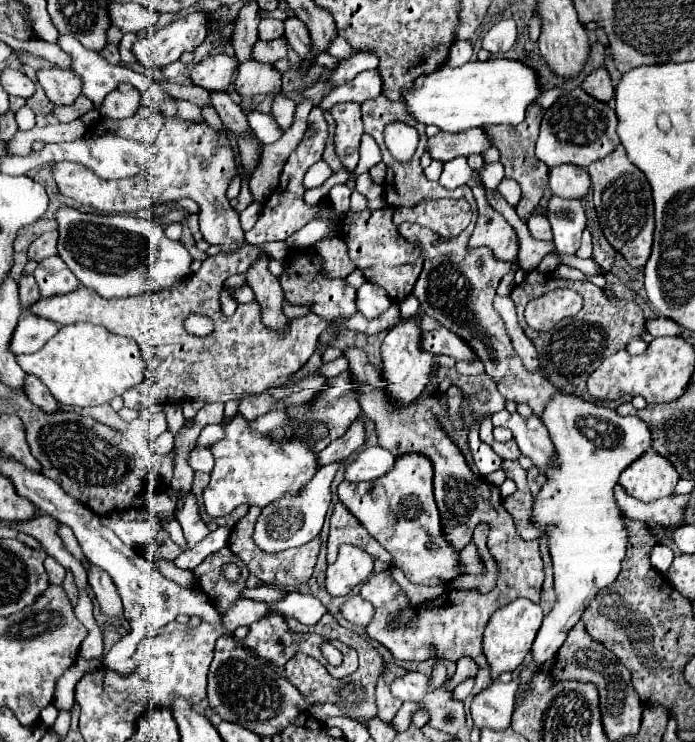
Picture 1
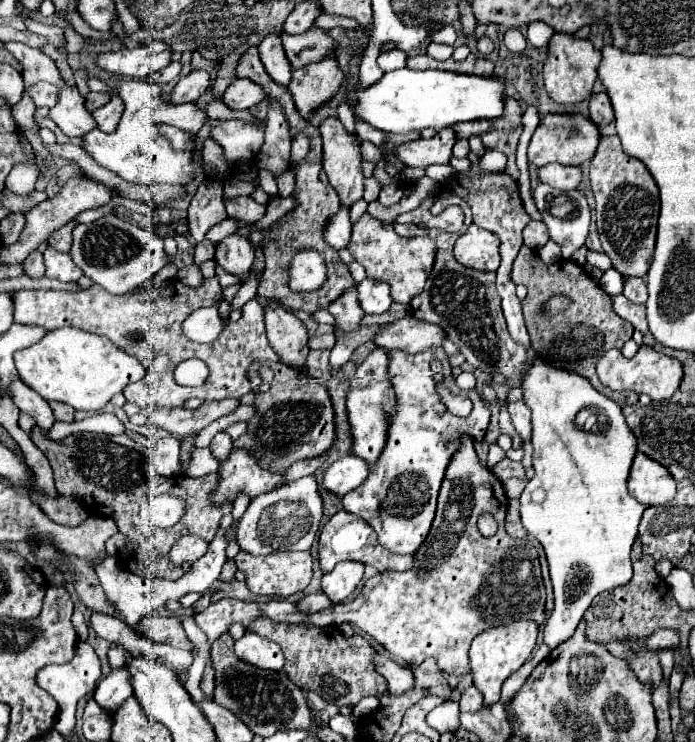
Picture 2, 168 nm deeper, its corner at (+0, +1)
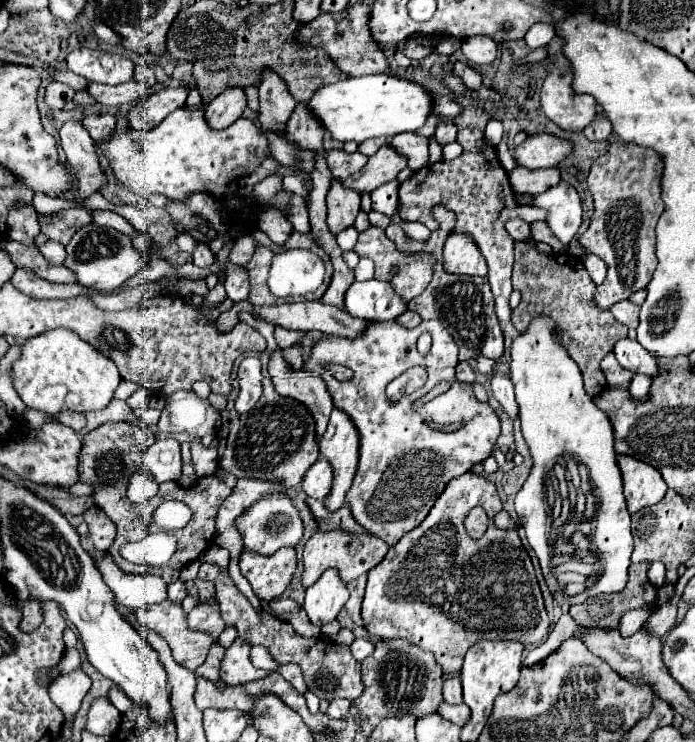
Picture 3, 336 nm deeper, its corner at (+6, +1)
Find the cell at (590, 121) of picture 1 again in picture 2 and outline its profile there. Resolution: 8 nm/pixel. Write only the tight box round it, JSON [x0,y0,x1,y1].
[528,115,600,167]

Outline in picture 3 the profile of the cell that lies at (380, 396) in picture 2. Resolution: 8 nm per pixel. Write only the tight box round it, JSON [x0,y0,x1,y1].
[320,407,358,511]

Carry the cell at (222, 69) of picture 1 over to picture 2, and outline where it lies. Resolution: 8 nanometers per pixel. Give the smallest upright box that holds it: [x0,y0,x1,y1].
[170,71,210,103]

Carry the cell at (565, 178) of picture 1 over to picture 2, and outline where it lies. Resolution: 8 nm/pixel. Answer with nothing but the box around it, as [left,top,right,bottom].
[538,163,582,191]

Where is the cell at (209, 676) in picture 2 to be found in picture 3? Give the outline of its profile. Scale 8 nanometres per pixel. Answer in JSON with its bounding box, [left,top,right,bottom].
[142,599,212,671]

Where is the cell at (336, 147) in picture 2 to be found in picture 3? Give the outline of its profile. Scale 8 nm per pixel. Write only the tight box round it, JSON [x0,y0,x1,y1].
[328,179,360,235]

